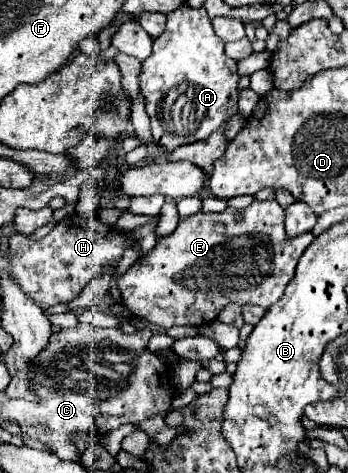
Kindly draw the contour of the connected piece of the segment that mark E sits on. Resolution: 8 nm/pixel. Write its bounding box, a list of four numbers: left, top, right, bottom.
[117,200,313,330]

